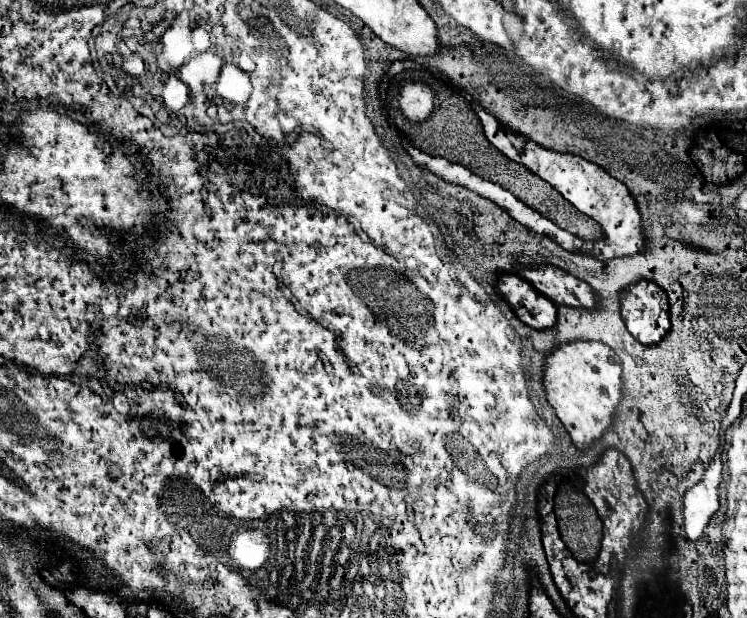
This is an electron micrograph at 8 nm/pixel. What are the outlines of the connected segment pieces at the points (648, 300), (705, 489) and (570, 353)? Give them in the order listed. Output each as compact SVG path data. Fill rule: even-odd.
M637 281L621 293L621 317L627 331L643 345L659 343L669 331L669 303L665 291L653 281Z
M719 453L713 455L711 465L703 473L701 481L693 485L689 491L683 495L683 515L685 515L685 531L691 541L697 541L703 535L703 529L707 527L709 519L717 513L719 509L719 493L717 487L721 483L721 459Z
M571 341L545 355L543 389L549 405L565 425L579 449L587 449L613 423L621 395L621 361L611 347L601 341Z

